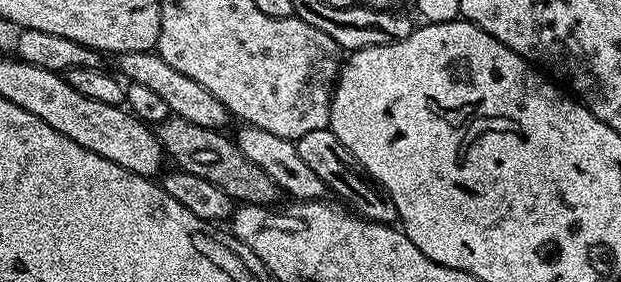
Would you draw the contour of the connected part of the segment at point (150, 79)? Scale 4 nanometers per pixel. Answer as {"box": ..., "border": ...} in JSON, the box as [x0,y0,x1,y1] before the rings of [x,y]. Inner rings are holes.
{"box":[117,50,229,131],"border":[[[149,50],[129,52],[118,55],[117,62],[119,62],[120,70],[118,73],[128,83],[145,84],[145,88],[151,89],[157,96],[161,96],[161,100],[165,100],[165,104],[169,104],[174,117],[189,120],[189,124],[201,124],[201,128],[218,131],[222,131],[223,125],[229,121],[225,104],[221,104],[221,100],[217,100],[217,96],[213,96],[213,92],[201,88],[201,84],[197,84],[197,80],[192,80],[190,76],[177,72],[177,68],[169,68],[169,64],[165,64],[165,60],[159,53]]]}

